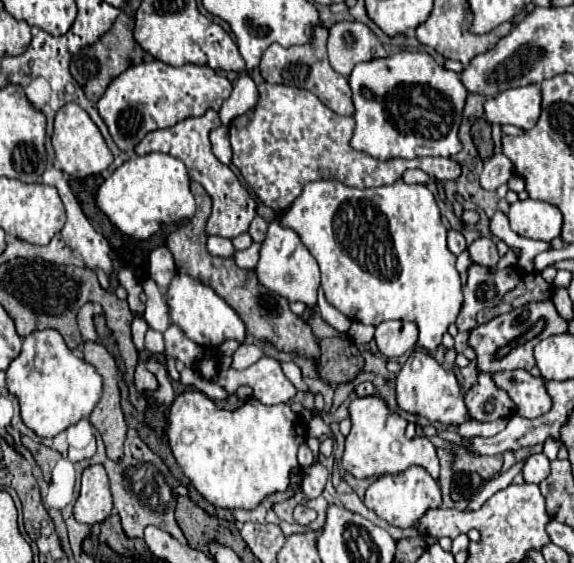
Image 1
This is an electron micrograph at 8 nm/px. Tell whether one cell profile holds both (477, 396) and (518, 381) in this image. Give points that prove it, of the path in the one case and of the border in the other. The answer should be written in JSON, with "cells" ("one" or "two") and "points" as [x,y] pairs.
{"cells":"two","points":[[490,374],[492,381],[498,386],[498,389],[506,391],[508,397],[515,403],[516,413]]}

